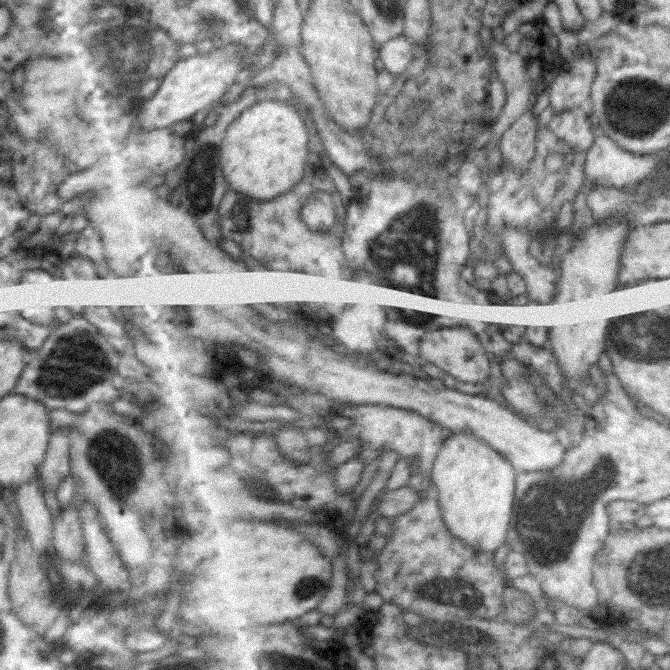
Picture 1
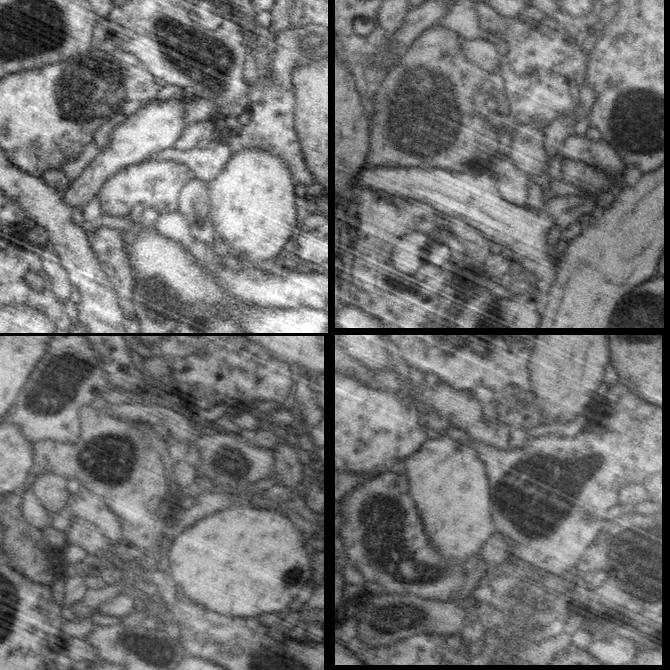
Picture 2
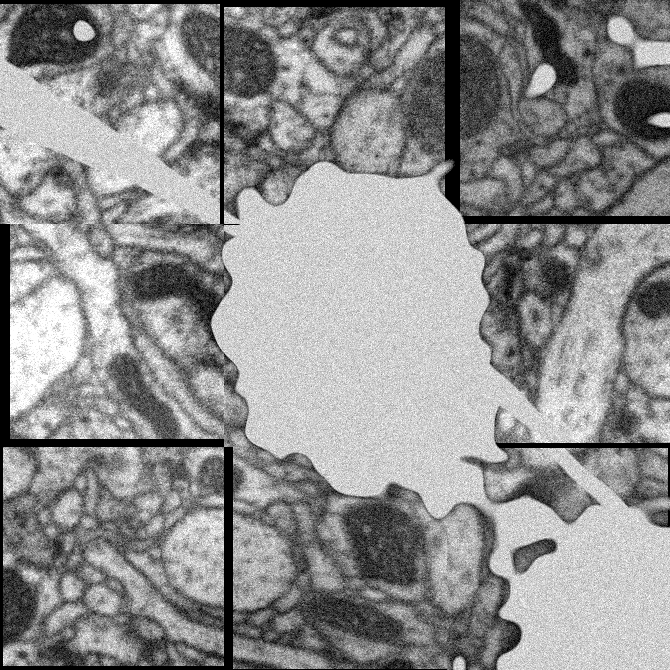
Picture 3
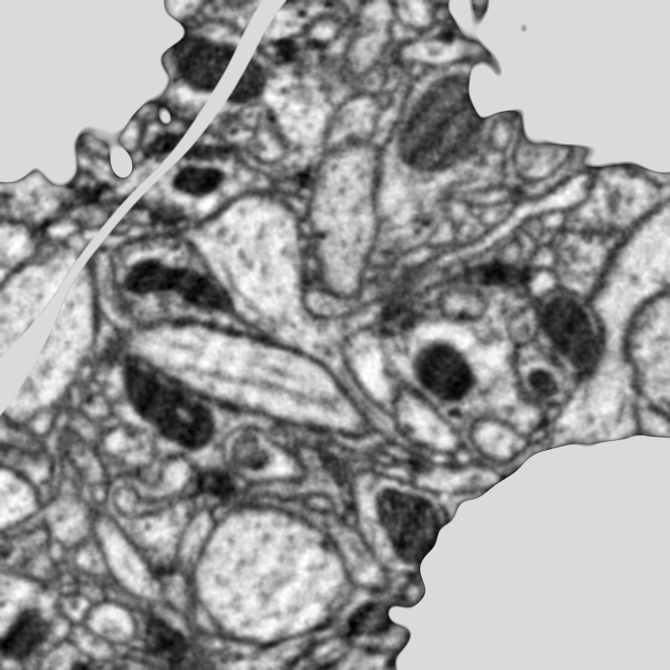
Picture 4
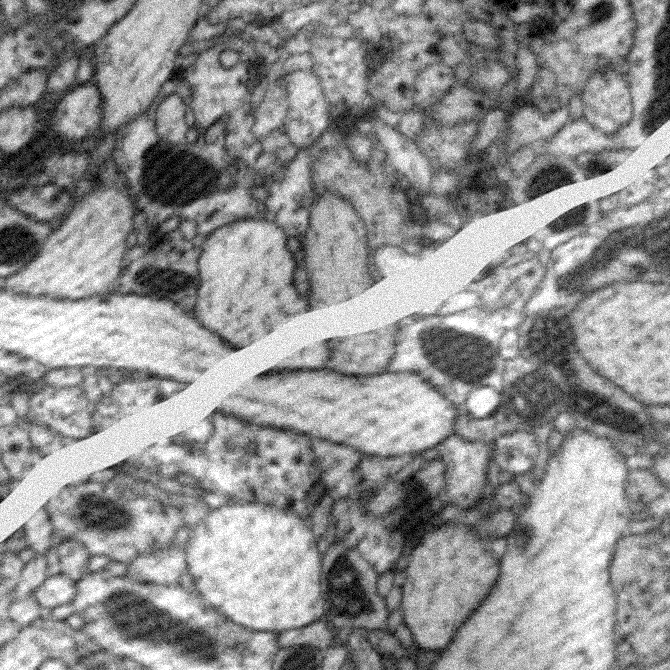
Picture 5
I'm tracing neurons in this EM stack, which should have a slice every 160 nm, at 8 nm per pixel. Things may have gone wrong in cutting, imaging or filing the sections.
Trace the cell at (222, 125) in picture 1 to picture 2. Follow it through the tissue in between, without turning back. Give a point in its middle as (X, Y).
(194, 198)

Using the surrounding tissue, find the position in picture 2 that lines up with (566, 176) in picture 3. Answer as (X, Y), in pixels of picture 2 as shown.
(542, 193)

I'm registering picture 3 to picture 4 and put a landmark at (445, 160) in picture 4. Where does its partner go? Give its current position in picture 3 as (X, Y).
(466, 119)

